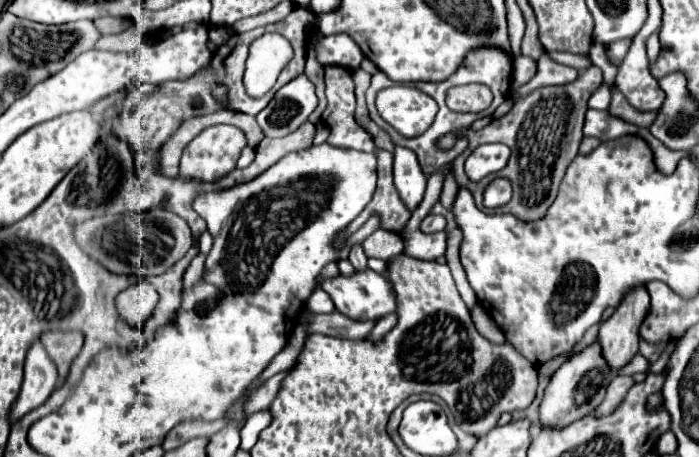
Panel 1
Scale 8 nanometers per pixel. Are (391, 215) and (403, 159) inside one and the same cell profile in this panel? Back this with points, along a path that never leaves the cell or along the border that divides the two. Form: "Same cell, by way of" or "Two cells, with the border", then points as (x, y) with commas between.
Two cells, with the border (393, 152), (394, 185), (404, 205), (412, 211)

